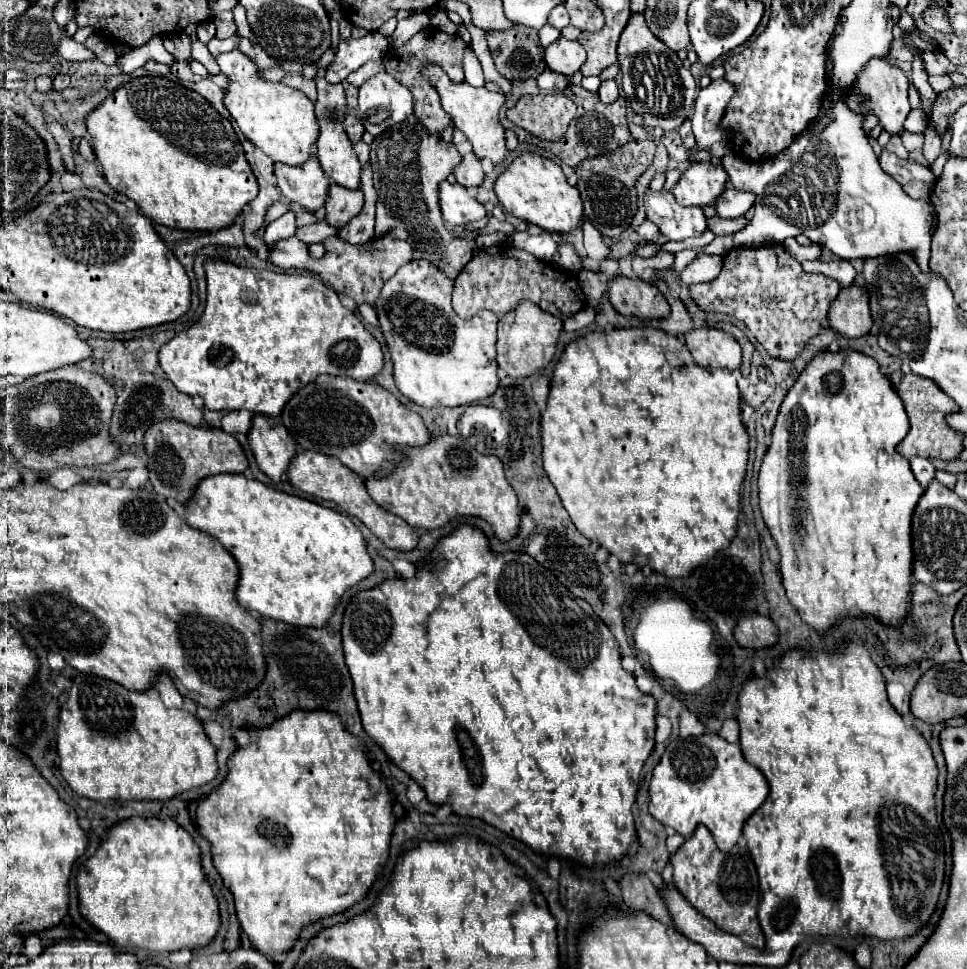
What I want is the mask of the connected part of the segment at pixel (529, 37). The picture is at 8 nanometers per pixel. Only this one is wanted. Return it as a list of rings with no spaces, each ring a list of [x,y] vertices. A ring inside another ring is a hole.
[[[518,26],[512,30],[492,30],[488,32],[488,46],[496,70],[508,80],[532,78],[546,70],[544,48],[538,40],[538,32],[532,28]]]

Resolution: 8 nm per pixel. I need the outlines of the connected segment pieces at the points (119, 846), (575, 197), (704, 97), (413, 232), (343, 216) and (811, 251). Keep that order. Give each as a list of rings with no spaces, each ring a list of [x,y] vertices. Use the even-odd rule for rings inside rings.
[[[128,818],[122,824],[116,824],[110,832],[108,838],[102,842],[102,846],[98,848],[98,852],[88,858],[88,862],[80,868],[78,872],[78,892],[80,892],[80,912],[82,916],[94,924],[96,929],[103,932],[109,939],[110,943],[114,942],[118,948],[144,948],[144,950],[158,950],[158,952],[172,952],[172,950],[198,950],[208,946],[220,928],[220,910],[218,910],[218,900],[204,876],[202,864],[200,864],[200,848],[198,844],[192,840],[192,836],[176,824],[176,820],[172,818]]]
[[[522,154],[516,158],[496,180],[496,196],[510,214],[548,232],[572,232],[580,228],[584,220],[578,188],[566,182],[566,176],[556,162],[538,154]]]
[[[724,78],[722,80],[712,80],[710,86],[700,90],[700,94],[696,98],[696,104],[694,104],[694,120],[690,118],[690,122],[694,122],[696,144],[688,152],[692,152],[692,150],[708,150],[712,156],[718,156],[718,158],[722,158],[728,152],[728,140],[726,140],[724,132],[720,132],[720,120],[722,120],[724,110],[728,106],[730,98],[734,96],[734,92],[736,92],[736,86],[726,82]]]
[[[416,116],[408,118],[408,122],[396,124],[394,128],[388,128],[370,144],[374,188],[386,210],[408,228],[410,242],[422,252],[422,258],[428,258],[452,280],[464,270],[476,252],[474,240],[456,240],[446,230],[438,204],[438,184],[452,174],[460,160],[462,156],[454,144],[446,144],[444,140],[430,136]]]
[[[330,184],[326,200],[326,222],[340,228],[348,224],[364,208],[362,190],[344,190],[336,184]]]
[[[788,238],[784,242],[784,250],[788,250],[788,254],[792,254],[792,258],[796,258],[798,262],[804,262],[804,260],[820,260],[822,258],[822,246],[816,246],[816,244],[800,246],[794,238]]]

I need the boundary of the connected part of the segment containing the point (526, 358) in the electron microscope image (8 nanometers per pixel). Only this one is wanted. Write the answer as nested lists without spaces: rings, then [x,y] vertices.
[[[520,302],[520,306],[512,312],[510,324],[500,322],[498,326],[498,366],[510,378],[528,378],[540,370],[544,370],[556,352],[556,342],[562,330],[562,320],[538,310],[532,302]]]

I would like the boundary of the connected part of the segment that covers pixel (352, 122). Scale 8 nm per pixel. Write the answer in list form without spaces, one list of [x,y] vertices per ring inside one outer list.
[[[346,114],[346,118],[344,118],[344,130],[346,130],[350,142],[358,142],[358,140],[362,140],[364,126],[362,126],[362,122],[360,122],[356,116]]]

